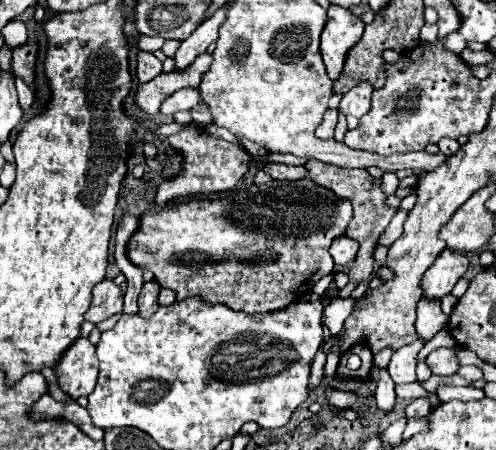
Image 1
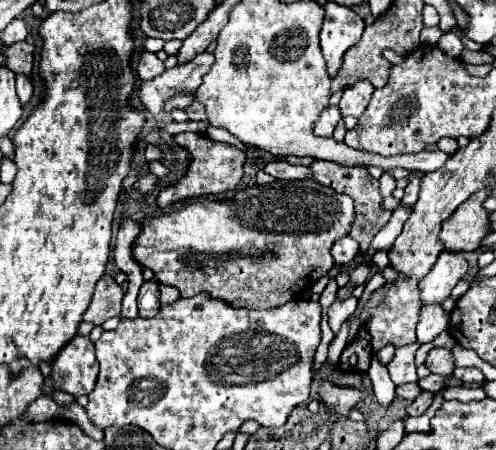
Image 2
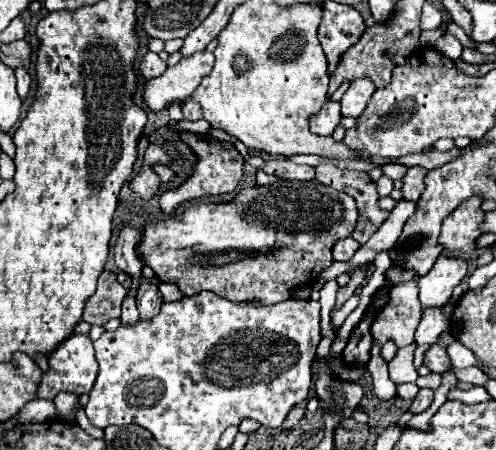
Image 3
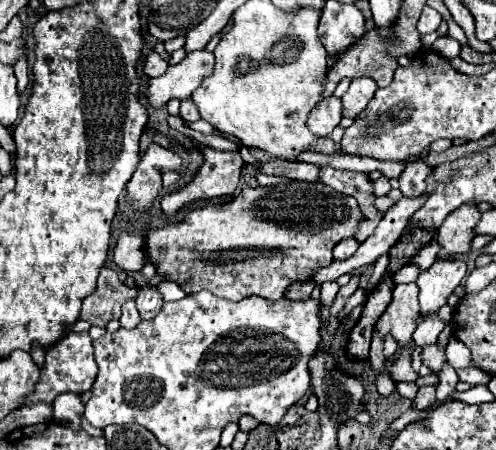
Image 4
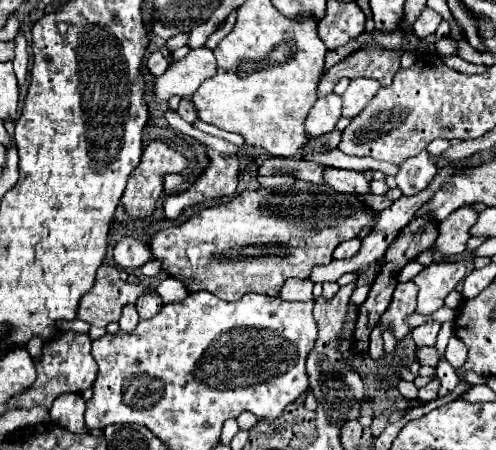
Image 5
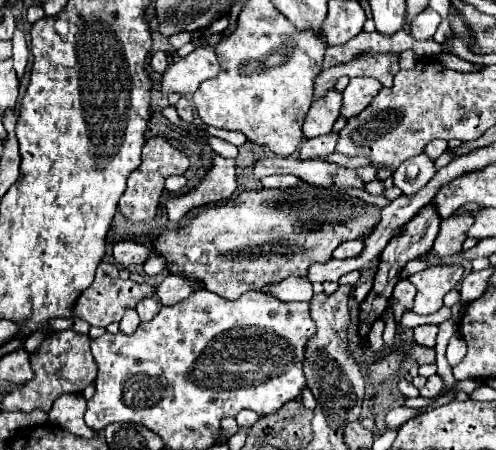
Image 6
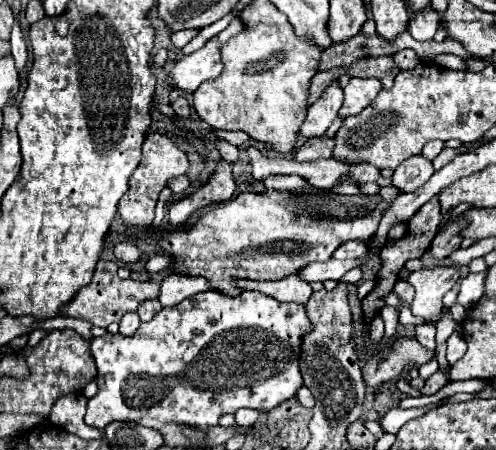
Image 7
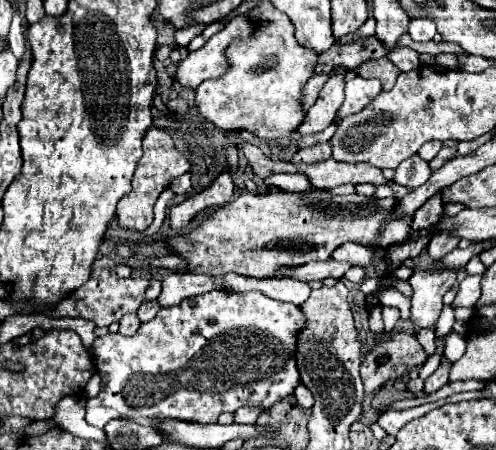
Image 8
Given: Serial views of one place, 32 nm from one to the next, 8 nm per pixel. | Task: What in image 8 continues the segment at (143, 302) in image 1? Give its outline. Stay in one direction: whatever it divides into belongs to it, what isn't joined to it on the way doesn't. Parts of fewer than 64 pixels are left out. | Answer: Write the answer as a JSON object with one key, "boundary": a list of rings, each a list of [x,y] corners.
{"boundary":[[[154,300],[154,302],[144,302],[140,308],[138,308],[138,318],[140,318],[140,322],[148,322],[148,320],[152,320],[156,314],[158,314],[158,310],[160,310],[160,306],[158,306],[158,302]]]}

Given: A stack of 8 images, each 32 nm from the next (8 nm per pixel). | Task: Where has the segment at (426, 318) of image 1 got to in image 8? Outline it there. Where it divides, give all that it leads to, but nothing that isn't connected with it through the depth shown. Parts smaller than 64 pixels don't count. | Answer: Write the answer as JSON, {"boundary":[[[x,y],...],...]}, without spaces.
{"boundary":[[[422,330],[422,332],[418,332],[418,342],[422,344],[422,348],[426,350],[426,354],[428,356],[432,356],[434,354],[434,330]]]}

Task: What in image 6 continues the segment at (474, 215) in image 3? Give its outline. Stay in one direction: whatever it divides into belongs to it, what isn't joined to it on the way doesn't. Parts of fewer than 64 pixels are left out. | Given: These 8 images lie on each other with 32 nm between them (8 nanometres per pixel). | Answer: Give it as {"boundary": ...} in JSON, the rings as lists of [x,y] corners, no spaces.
{"boundary":[[[460,212],[460,214],[450,216],[448,220],[442,220],[432,252],[442,258],[442,256],[452,256],[458,250],[462,250],[462,242],[466,240],[466,230],[468,226],[472,226],[472,220],[474,218],[470,216],[470,212]]]}

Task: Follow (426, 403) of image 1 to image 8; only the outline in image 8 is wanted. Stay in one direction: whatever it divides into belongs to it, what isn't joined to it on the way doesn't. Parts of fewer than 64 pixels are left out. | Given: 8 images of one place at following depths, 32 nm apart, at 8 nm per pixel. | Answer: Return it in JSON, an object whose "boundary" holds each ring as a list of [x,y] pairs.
{"boundary":[[[444,358],[444,360],[440,362],[440,366],[436,368],[436,372],[434,372],[434,374],[430,374],[430,376],[426,378],[424,390],[426,390],[428,394],[436,392],[438,388],[442,388],[442,386],[448,382],[448,372],[450,372],[450,366],[452,366],[452,362]]]}

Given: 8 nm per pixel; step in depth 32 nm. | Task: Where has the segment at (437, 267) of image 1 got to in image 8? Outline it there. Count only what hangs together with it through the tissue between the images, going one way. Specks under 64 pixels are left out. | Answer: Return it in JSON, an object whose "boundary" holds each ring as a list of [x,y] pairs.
{"boundary":[[[454,270],[414,272],[408,282],[414,290],[412,310],[410,310],[414,336],[418,336],[422,328],[436,330],[436,322],[442,310],[442,296],[456,282],[456,272]]]}

